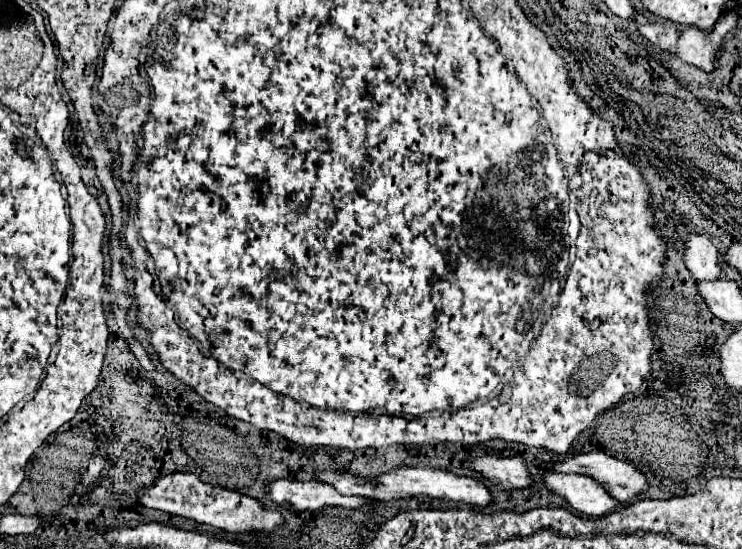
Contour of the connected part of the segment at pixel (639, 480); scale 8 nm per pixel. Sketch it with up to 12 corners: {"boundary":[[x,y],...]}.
{"boundary":[[603,452],[557,462],[551,472],[595,478],[617,502],[649,488],[635,466]]}

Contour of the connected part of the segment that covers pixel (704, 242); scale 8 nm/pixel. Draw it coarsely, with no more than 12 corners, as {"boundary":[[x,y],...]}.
{"boundary":[[685,238],[685,266],[695,280],[725,278],[709,238]]}

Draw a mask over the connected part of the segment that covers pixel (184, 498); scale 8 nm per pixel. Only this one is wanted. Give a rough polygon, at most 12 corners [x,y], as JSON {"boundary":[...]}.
{"boundary":[[165,474],[137,504],[227,532],[275,530],[277,510],[195,474]]}

